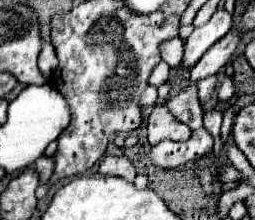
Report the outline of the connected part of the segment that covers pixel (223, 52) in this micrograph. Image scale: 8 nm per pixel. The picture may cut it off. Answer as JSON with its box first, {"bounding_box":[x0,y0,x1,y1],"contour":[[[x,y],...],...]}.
{"bounding_box":[190,30,238,82],"contour":[[[238,30],[228,32],[228,36],[224,36],[224,40],[218,40],[200,60],[198,64],[190,70],[190,82],[198,82],[202,78],[208,78],[212,74],[216,74],[224,64],[228,64],[232,60],[232,54],[236,52],[238,46]]]}

